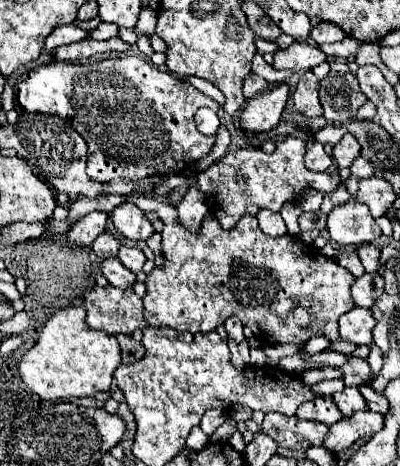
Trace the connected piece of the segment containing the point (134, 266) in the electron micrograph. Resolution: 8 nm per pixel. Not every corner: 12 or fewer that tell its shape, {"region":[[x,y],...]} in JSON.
{"region":[[120,246],[118,260],[140,272],[146,256],[140,248]]}

